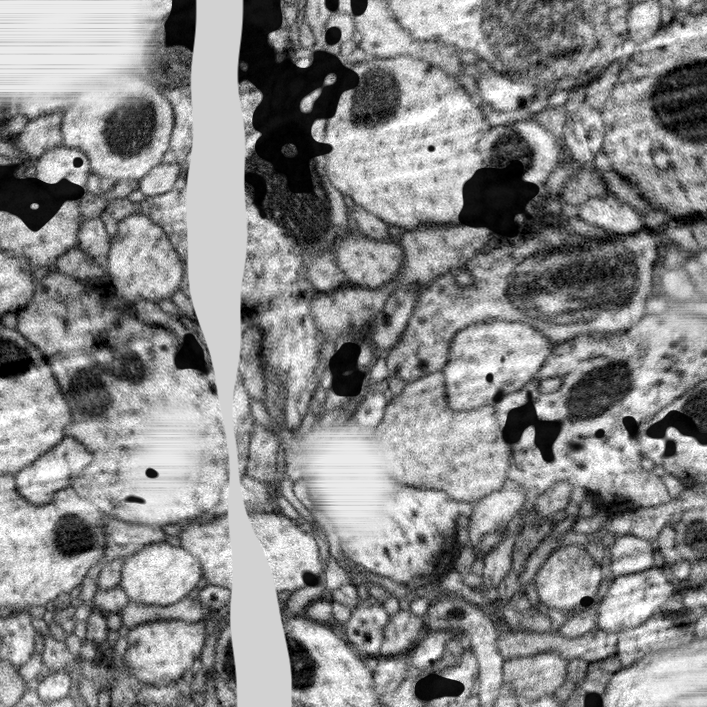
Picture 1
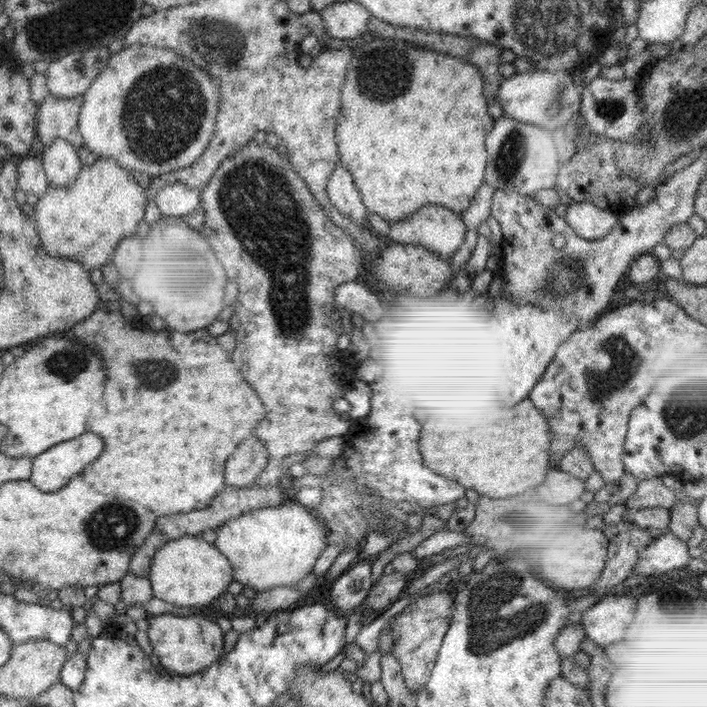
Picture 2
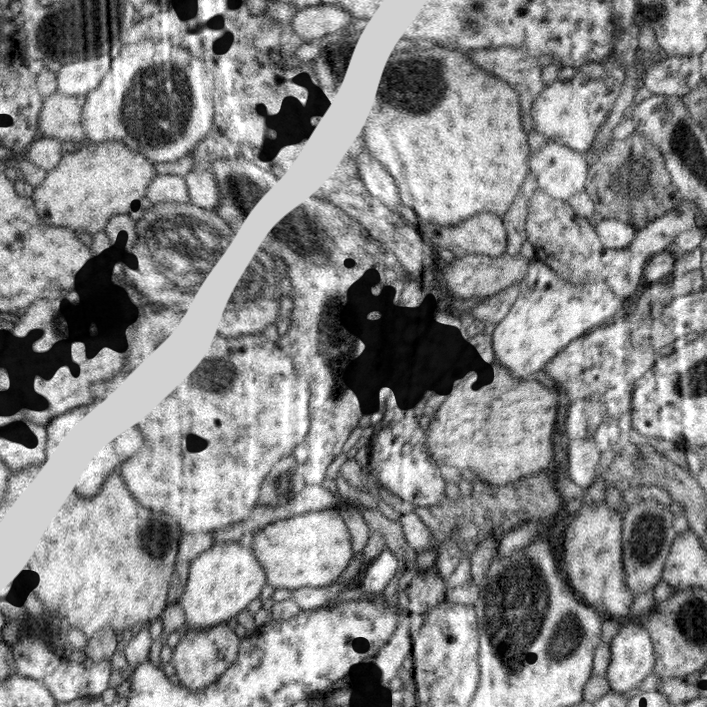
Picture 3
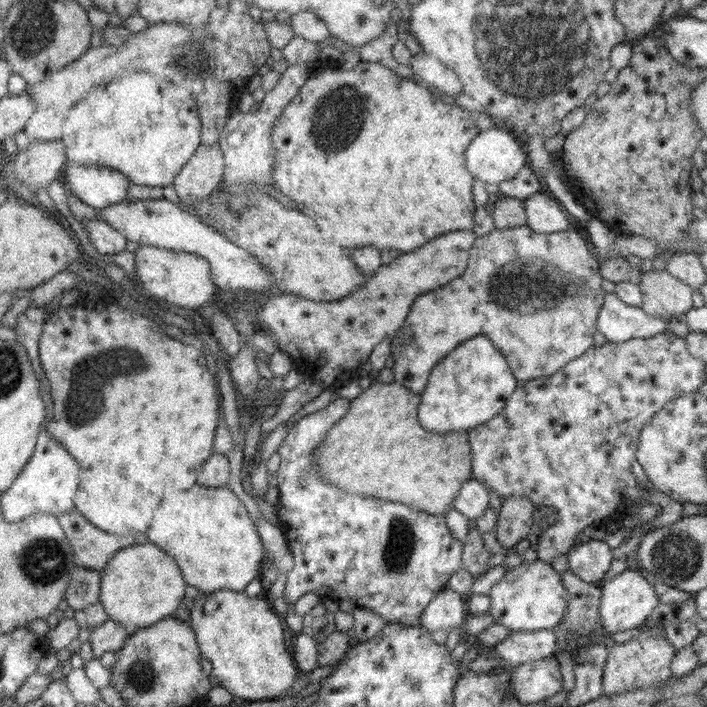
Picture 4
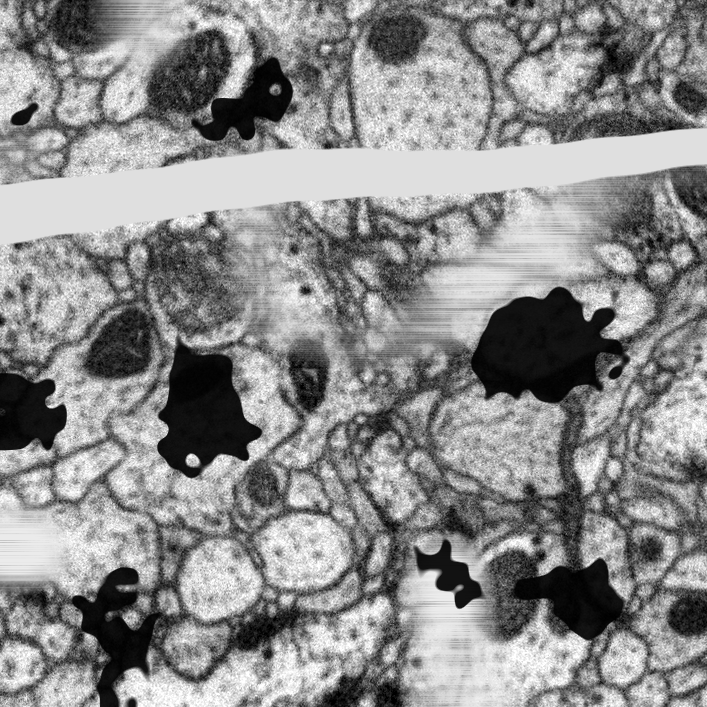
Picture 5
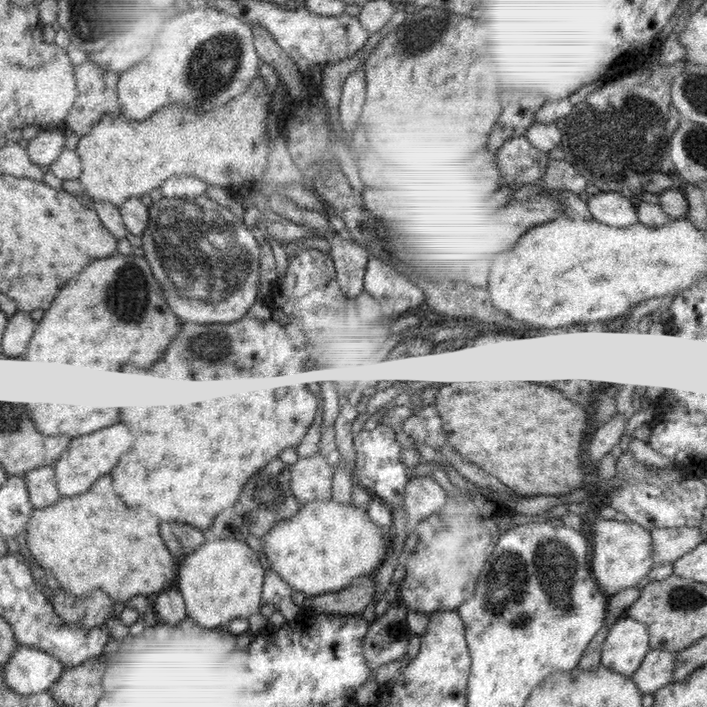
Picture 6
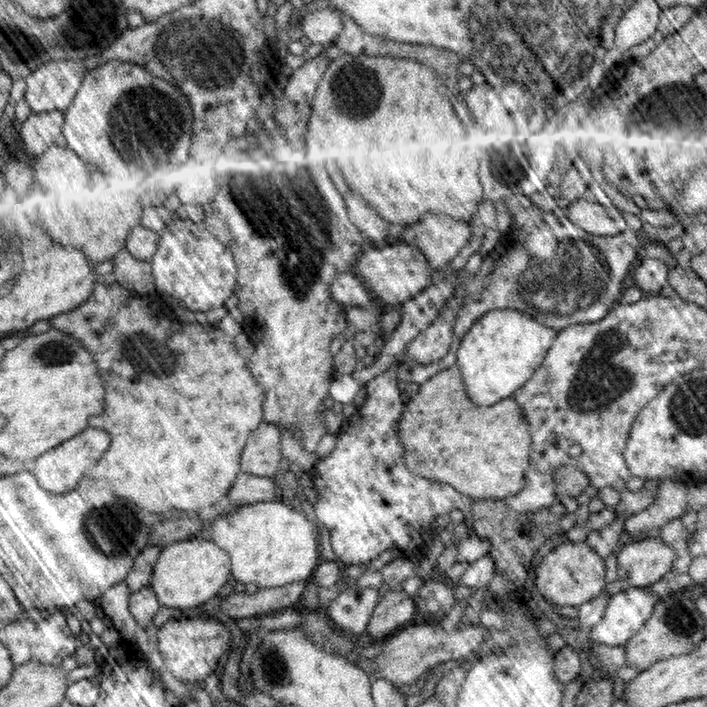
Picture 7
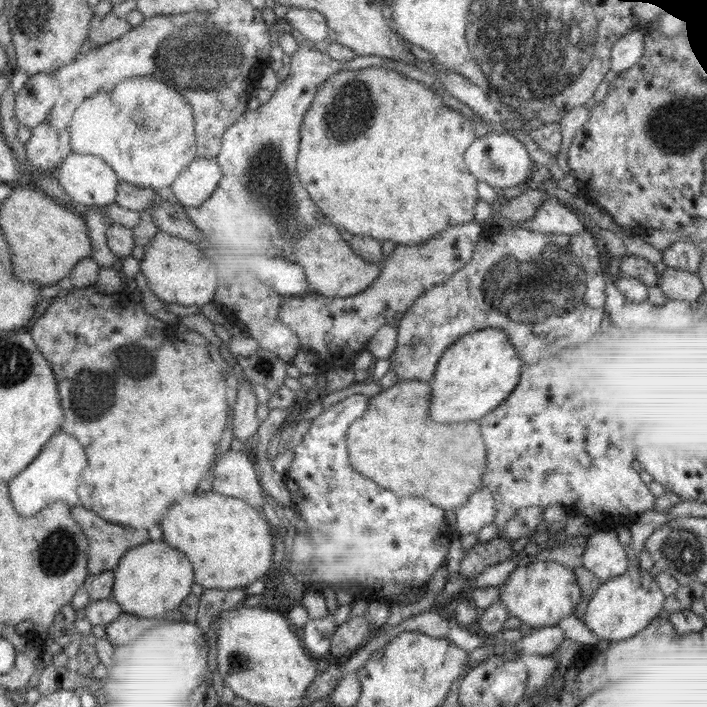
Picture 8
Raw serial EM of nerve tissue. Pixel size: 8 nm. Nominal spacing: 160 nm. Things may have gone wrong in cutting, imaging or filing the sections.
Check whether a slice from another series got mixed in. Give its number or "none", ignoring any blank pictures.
none

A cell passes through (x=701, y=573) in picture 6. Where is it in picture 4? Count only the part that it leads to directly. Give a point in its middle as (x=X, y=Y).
(x=590, y=561)

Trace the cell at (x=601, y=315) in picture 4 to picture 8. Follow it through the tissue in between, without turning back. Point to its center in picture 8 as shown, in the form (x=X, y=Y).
(x=676, y=316)

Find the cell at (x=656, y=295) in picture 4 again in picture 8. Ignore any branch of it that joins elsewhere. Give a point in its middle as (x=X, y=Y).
(x=678, y=285)

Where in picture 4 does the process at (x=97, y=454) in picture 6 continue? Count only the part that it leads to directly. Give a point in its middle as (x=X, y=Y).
(x=49, y=485)

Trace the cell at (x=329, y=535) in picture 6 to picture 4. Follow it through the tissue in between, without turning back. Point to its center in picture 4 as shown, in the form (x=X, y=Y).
(x=208, y=531)

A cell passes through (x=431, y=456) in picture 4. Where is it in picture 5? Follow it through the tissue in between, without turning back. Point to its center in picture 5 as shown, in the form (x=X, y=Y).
(x=507, y=437)

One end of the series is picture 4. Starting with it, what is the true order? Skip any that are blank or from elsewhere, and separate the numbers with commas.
4, 8, 1, 7, 2, 3, 5, 6

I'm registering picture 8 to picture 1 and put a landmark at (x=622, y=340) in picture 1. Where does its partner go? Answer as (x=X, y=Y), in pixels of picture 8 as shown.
(x=588, y=339)

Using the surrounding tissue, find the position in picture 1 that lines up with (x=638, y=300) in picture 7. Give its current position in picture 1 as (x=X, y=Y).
(x=669, y=302)

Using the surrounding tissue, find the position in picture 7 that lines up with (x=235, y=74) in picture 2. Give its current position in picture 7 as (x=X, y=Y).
(x=228, y=82)

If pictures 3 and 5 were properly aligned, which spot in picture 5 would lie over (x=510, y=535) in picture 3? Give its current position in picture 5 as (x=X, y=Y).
(x=503, y=545)

